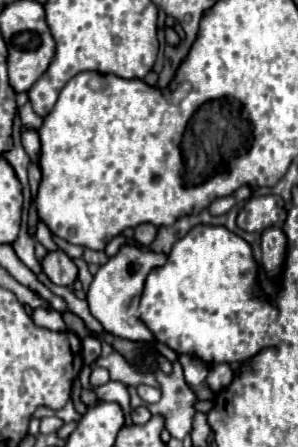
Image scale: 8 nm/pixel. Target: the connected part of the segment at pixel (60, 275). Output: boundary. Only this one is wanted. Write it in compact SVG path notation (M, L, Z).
M56 250L56 252L48 252L48 256L44 258L42 262L42 270L44 274L58 286L66 286L70 288L78 276L78 268L76 264L62 252L62 250Z

